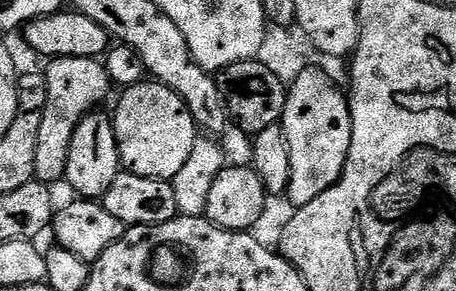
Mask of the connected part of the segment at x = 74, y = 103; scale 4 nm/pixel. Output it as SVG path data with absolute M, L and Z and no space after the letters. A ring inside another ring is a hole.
M52 58L46 63L47 103L41 116L41 133L37 135L37 161L33 164L38 181L55 184L67 172L69 144L73 132L87 114L92 113L113 90L106 65L94 58Z

